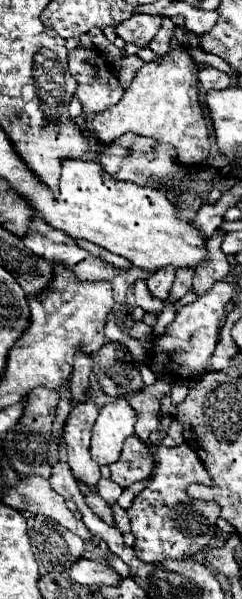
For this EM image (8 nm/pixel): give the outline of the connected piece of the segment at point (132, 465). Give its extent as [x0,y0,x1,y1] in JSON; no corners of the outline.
[110,436,154,488]

